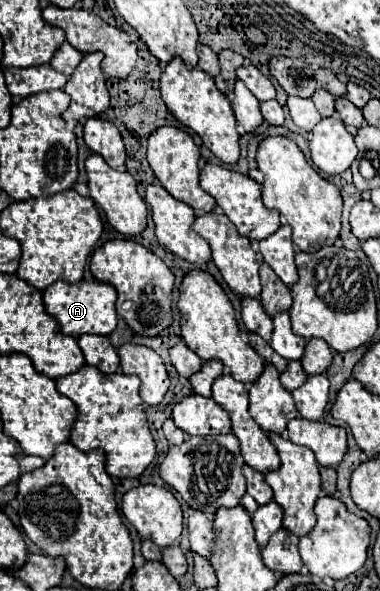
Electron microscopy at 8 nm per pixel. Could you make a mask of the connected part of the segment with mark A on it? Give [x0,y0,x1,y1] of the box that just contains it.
[43,281,117,337]

